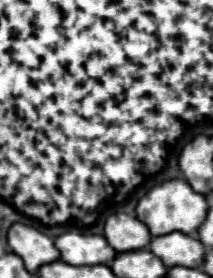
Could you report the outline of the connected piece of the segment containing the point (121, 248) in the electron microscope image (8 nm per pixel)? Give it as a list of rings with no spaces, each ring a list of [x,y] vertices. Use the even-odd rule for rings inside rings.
[[[125,212],[111,214],[105,224],[105,238],[117,252],[131,252],[149,246],[151,234],[141,220]]]

